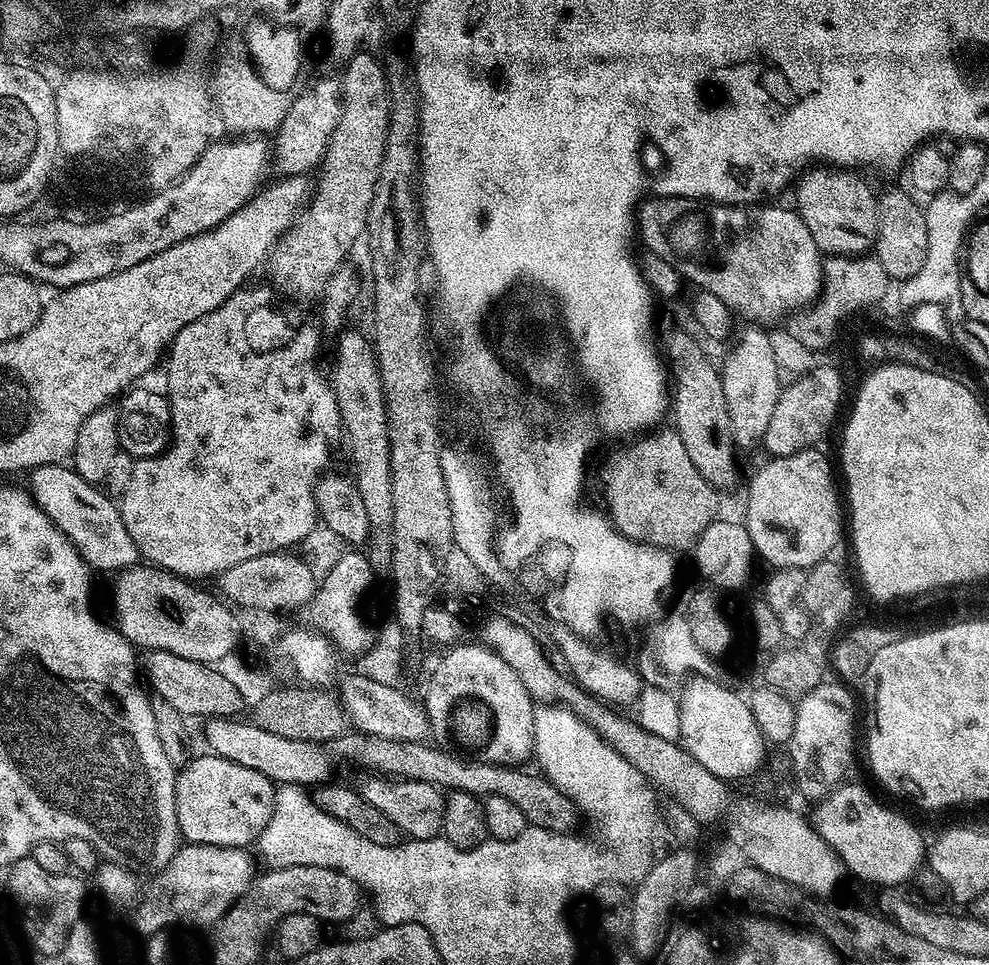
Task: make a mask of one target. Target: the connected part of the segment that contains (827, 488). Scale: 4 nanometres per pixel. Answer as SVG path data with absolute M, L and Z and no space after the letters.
M815 447L804 448L801 452L795 452L789 456L773 456L765 459L765 464L757 470L752 476L752 485L748 488L748 520L746 519L746 527L750 538L756 547L757 557L761 561L772 564L773 569L777 568L803 568L805 570L813 568L815 564L829 559L833 555L832 551L836 548L836 543L840 540L840 504L842 508L842 496L836 493L836 484L832 481L832 468L828 465L828 460L822 453L816 452Z

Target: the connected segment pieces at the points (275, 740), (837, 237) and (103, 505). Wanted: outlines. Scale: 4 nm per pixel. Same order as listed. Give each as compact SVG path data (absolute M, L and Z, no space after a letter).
M226 716L205 719L203 724L204 740L208 743L207 751L230 762L238 762L238 766L250 766L250 770L258 770L258 774L266 774L266 778L270 778L276 786L281 784L319 786L333 779L332 763L335 760L353 760L364 768L373 768L370 769L373 773L383 774L385 777L421 780L439 790L465 792L481 798L486 796L506 798L514 802L518 810L522 810L529 825L534 828L548 828L552 832L566 833L571 833L575 829L572 828L576 824L576 816L578 817L575 800L562 794L562 790L555 788L547 776L539 771L523 772L524 768L520 766L491 764L475 758L465 758L432 742L398 742L377 736L345 734L337 740L314 743L298 738L282 738L282 734L270 734L270 730L260 727L259 723L251 723L247 724L244 718Z
M812 166L800 173L795 181L796 203L794 208L806 224L814 242L821 253L828 256L863 256L873 251L876 243L876 231L880 221L877 193L872 193L872 188L863 180L861 173L847 168L835 166Z
M47 464L31 469L29 476L32 477L26 483L26 488L32 501L50 522L54 522L54 526L58 526L58 530L62 530L62 534L66 534L89 568L101 568L104 572L116 574L141 559L140 551L134 546L122 522L117 501L97 485L83 480L75 468L64 464Z

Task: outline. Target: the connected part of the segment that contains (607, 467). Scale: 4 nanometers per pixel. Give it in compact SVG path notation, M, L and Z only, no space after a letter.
M671 427L663 428L629 439L625 448L616 448L605 458L600 468L600 488L608 507L606 515L612 527L640 544L691 549L702 530L717 519L718 492L698 474L680 435Z

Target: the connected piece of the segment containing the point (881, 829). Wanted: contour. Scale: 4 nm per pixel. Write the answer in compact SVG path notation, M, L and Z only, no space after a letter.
M841 783L839 788L829 792L815 805L816 813L811 813L812 825L822 834L849 873L860 880L869 880L880 886L900 886L917 875L926 856L924 836L903 816L892 808L887 808L880 800L875 800L860 784Z

